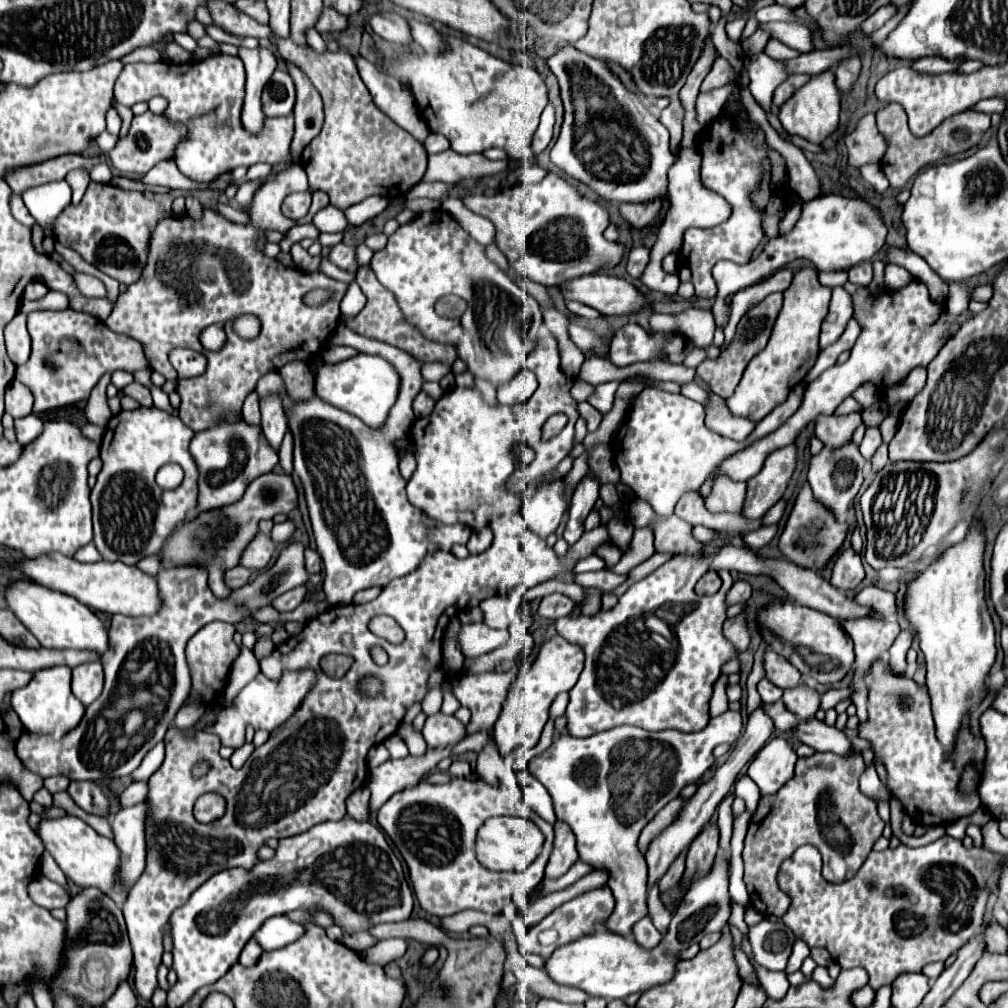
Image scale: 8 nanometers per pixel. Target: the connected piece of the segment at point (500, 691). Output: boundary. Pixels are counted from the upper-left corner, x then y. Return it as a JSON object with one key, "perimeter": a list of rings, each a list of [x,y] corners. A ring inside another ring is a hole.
{"perimeter":[[[517,669],[499,671],[499,673],[491,671],[479,675],[463,673],[453,679],[451,683],[453,695],[459,699],[463,707],[471,709],[471,721],[467,733],[493,727],[515,679],[517,679]]]}

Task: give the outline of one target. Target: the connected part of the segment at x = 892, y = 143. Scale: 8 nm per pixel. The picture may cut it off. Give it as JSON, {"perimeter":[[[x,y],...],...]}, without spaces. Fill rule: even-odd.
{"perimeter":[[[891,103],[887,107],[883,107],[877,113],[877,127],[879,131],[889,139],[889,149],[883,157],[883,171],[891,183],[893,189],[903,189],[905,183],[915,177],[923,167],[943,161],[949,155],[955,153],[963,153],[975,145],[979,145],[983,133],[987,133],[991,129],[991,117],[985,113],[973,113],[973,111],[963,111],[955,117],[945,119],[937,129],[933,129],[927,137],[915,137],[909,127],[907,127],[907,115],[905,109],[897,103]]]}

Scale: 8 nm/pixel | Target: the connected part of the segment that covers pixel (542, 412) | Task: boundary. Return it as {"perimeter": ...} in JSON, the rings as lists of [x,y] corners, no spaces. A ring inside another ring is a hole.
{"perimeter":[[[547,331],[537,339],[533,353],[525,359],[525,367],[539,379],[539,389],[527,403],[513,407],[489,405],[477,387],[455,387],[437,401],[435,411],[427,419],[421,419],[411,427],[411,437],[417,443],[417,469],[407,483],[407,495],[409,501],[429,517],[447,525],[461,523],[479,531],[489,525],[491,517],[521,511],[523,495],[507,489],[507,481],[517,471],[511,455],[515,441],[525,441],[537,453],[535,461],[521,469],[527,481],[527,497],[533,497],[545,483],[559,479],[551,475],[573,449],[575,421],[579,417],[577,401],[571,397],[575,381],[563,371],[557,339]],[[555,413],[565,413],[569,423],[557,437],[543,441],[541,427],[545,419]],[[545,477],[551,479],[545,481]]]}

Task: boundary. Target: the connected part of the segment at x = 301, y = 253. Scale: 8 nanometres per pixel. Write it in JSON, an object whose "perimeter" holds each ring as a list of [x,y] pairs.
{"perimeter":[[[295,243],[291,247],[291,257],[293,257],[293,263],[305,271],[317,271],[319,269],[319,261],[321,257],[311,257],[299,243]]]}

